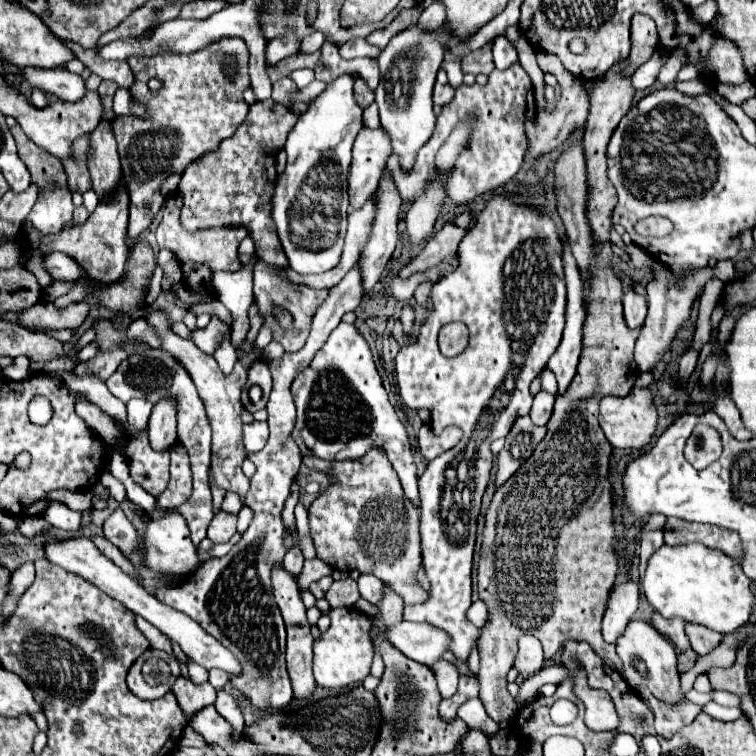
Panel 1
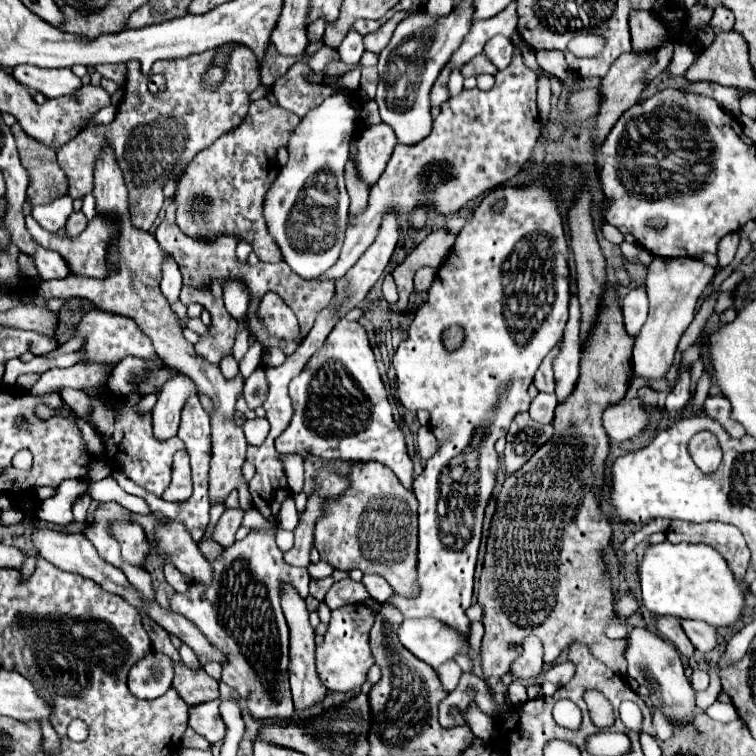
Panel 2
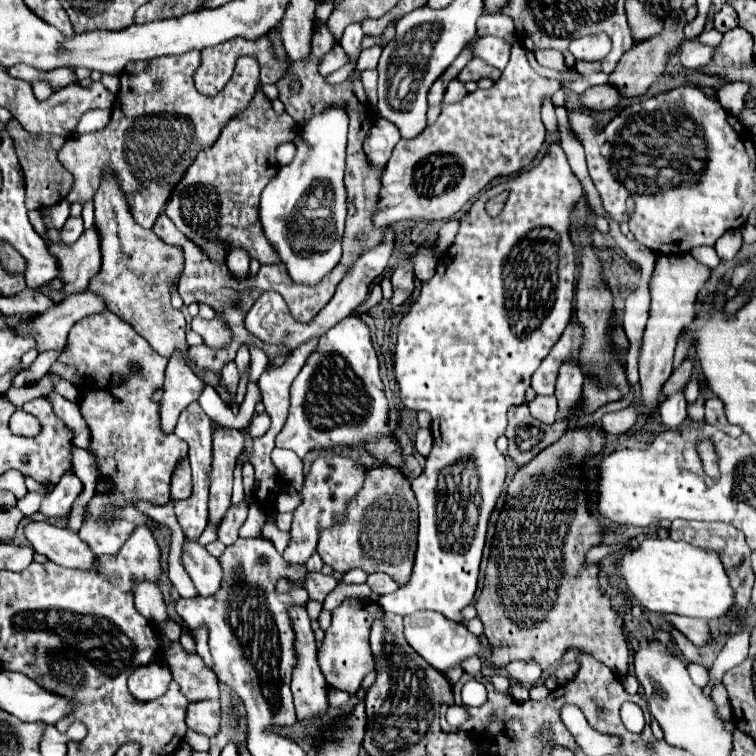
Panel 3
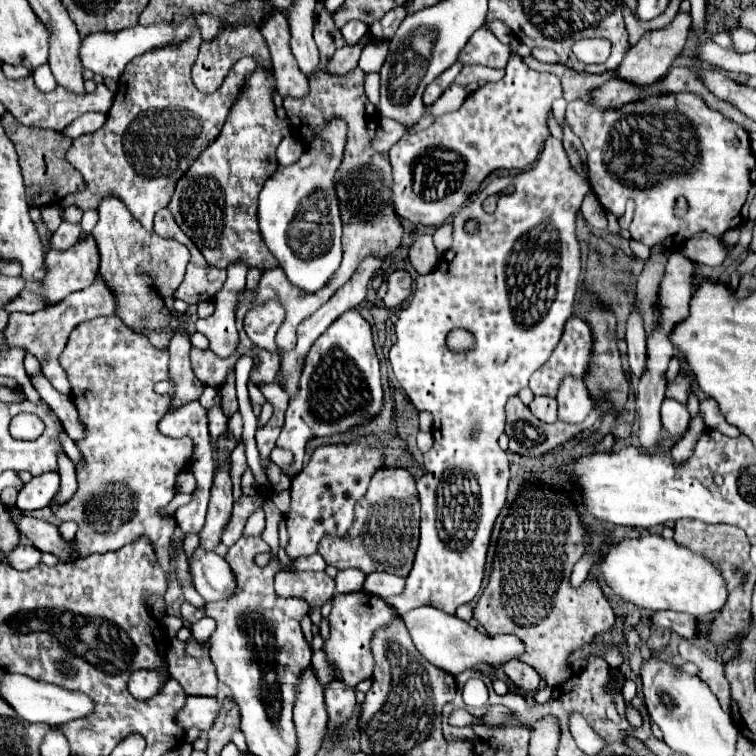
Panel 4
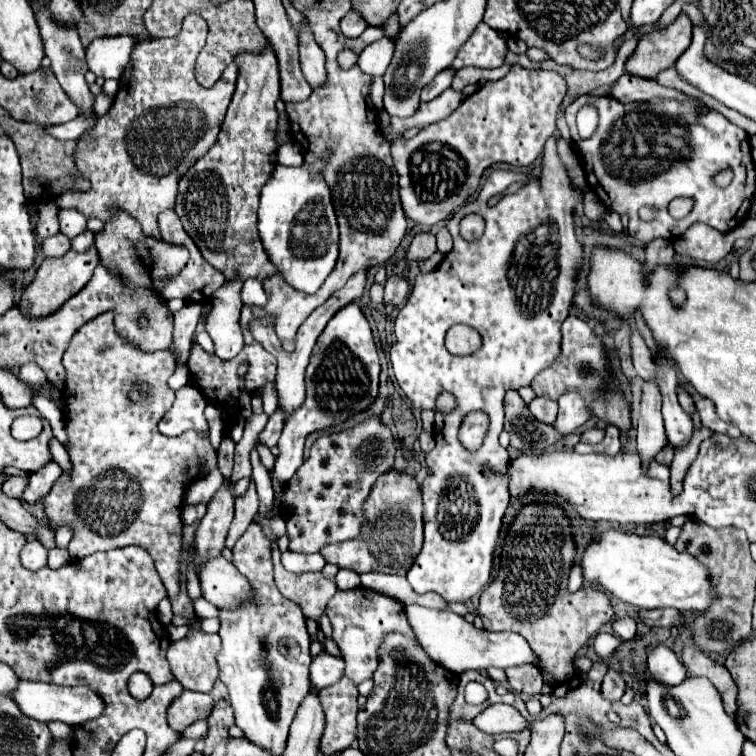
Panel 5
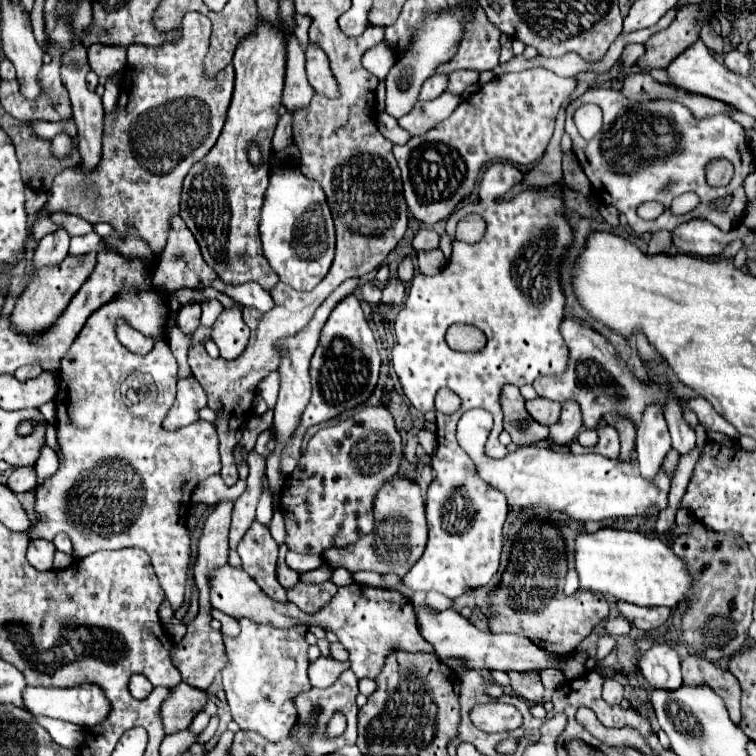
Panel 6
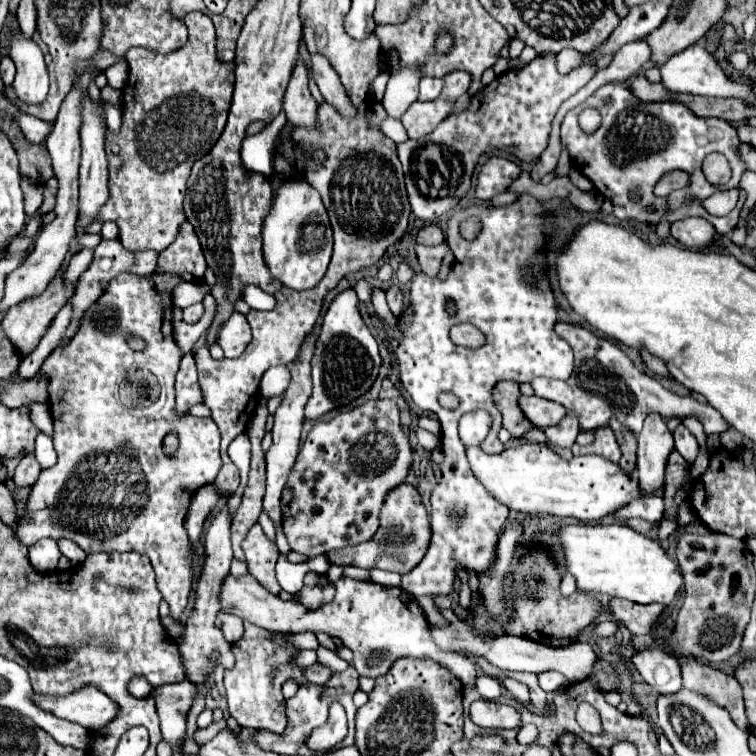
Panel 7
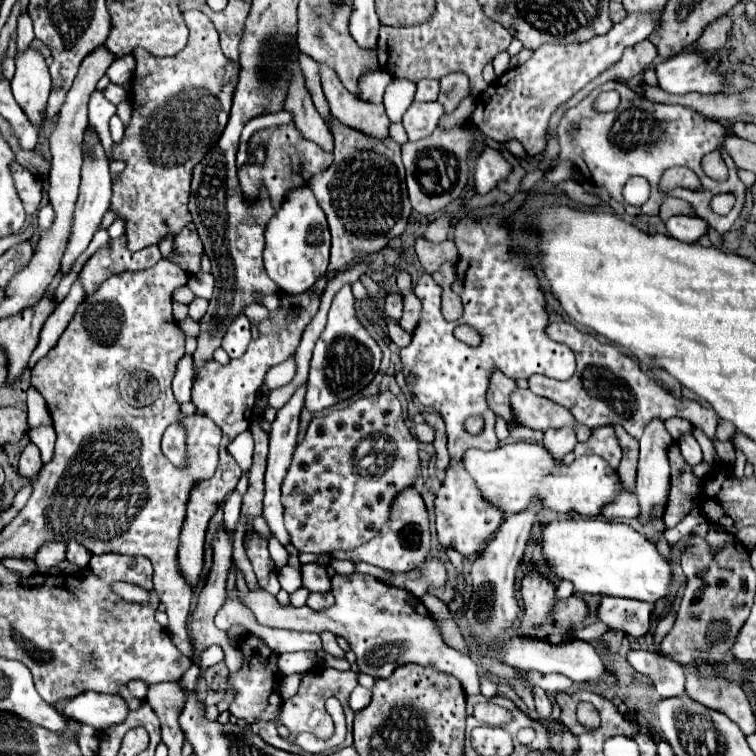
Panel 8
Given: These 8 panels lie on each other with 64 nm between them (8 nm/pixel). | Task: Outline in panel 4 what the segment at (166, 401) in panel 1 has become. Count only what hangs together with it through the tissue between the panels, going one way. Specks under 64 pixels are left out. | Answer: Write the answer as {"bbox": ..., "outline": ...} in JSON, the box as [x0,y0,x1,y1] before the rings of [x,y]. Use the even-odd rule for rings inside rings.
{"bbox":[170,332,204,410],"outline":[[[188,332],[174,334],[170,342],[170,382],[174,382],[174,392],[170,394],[170,410],[176,410],[192,400],[198,400],[204,386],[200,380],[196,380],[192,368],[190,368],[190,340]]]}

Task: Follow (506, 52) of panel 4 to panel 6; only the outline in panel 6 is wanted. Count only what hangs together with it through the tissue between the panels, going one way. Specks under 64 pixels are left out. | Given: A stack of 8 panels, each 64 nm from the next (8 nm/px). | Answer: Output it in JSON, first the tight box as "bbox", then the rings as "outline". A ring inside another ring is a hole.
{"bbox":[438,6,502,74],"outline":[[[476,6],[474,20],[466,24],[466,32],[456,56],[450,62],[442,64],[438,72],[450,74],[460,68],[470,68],[476,72],[492,70],[494,66],[498,66],[500,58],[500,34],[502,32],[488,22],[484,10]]]}

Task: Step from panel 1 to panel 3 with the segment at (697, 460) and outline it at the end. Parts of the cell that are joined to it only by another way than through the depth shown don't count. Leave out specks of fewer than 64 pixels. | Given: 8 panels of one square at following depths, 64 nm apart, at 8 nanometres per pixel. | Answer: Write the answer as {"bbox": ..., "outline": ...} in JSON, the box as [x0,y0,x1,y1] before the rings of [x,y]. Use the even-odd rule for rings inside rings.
{"bbox":[696,440,720,478],"outline":[[[698,440],[696,442],[696,452],[700,456],[700,462],[702,462],[706,474],[712,476],[712,478],[720,476],[718,474],[718,456],[716,456],[716,448],[714,448],[712,440]]]}

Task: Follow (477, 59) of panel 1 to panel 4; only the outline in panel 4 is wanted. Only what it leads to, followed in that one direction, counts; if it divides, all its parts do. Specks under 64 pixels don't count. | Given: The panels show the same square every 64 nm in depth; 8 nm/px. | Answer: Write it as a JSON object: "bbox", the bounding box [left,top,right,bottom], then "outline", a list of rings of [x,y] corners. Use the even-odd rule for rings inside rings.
{"bbox":[456,66,504,86],"outline":[[[464,66],[464,70],[458,74],[456,82],[462,84],[462,86],[468,86],[472,82],[480,82],[480,80],[486,80],[486,82],[496,82],[500,80],[500,76],[504,74],[504,70],[492,70],[492,68],[484,68],[484,66]]]}

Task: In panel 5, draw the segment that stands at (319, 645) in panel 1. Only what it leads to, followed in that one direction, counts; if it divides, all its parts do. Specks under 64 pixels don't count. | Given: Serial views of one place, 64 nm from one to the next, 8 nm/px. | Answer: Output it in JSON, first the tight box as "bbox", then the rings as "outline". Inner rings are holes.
{"bbox":[326,588,414,684],"outline":[[[354,588],[354,590],[344,590],[344,592],[338,590],[334,598],[328,602],[326,614],[332,626],[332,639],[346,664],[344,676],[354,680],[354,684],[360,684],[362,680],[372,678],[378,666],[378,648],[386,634],[402,632],[404,636],[414,638],[412,630],[408,628],[408,620],[406,620],[402,604],[374,590],[366,590],[366,588]]]}

